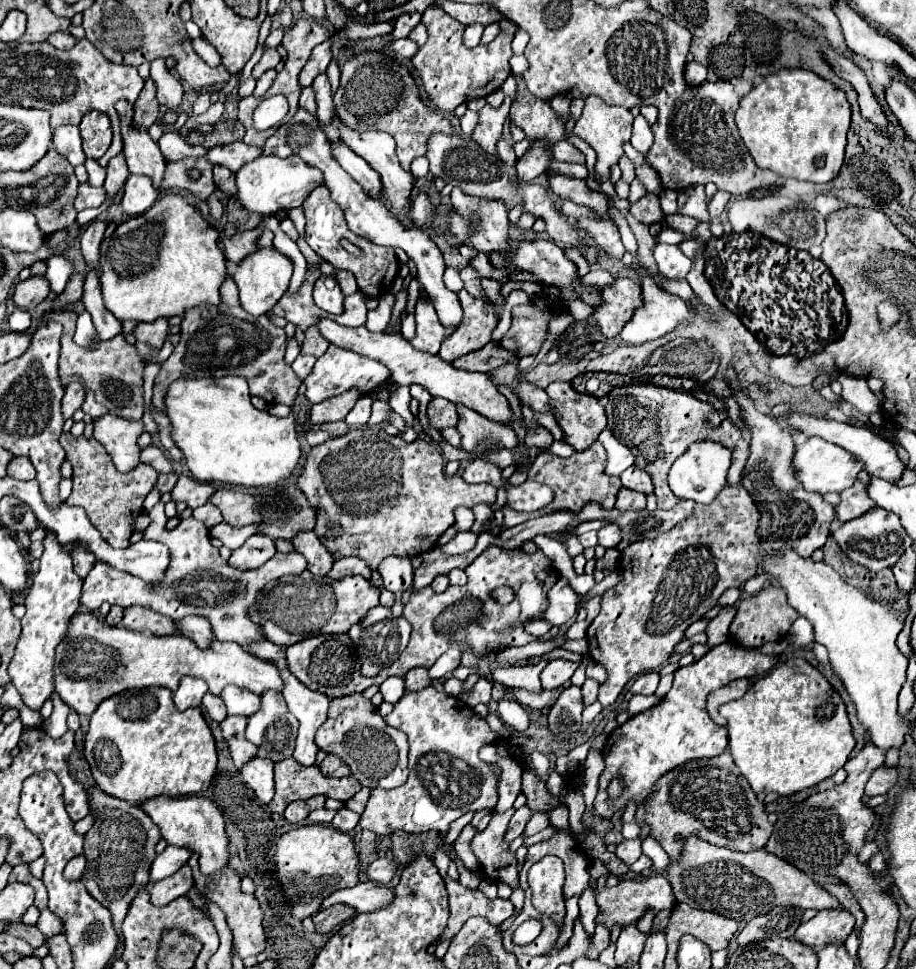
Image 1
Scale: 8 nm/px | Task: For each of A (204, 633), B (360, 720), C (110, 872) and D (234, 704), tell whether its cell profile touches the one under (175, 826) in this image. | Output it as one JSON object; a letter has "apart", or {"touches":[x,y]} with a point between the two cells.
{"A":"apart","B":"apart","C":{"touches":[152,820]},"D":"apart"}

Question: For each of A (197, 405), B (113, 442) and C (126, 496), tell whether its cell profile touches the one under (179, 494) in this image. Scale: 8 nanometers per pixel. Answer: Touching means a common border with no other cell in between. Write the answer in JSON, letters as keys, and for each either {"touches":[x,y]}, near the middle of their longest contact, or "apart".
{"A":{"touches":[206,482]},"B":"apart","C":"apart"}

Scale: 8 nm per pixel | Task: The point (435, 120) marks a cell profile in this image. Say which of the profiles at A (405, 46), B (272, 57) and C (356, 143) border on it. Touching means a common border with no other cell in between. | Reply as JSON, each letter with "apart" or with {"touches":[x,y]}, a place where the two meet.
{"A":{"touches":[390,57]},"B":"apart","C":{"touches":[376,131]}}

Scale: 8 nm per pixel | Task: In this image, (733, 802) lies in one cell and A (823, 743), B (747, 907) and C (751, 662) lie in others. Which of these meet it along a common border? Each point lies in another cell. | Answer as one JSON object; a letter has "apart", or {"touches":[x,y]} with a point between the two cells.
{"A":{"touches":[741,772]},"B":{"touches":[714,845]},"C":{"touches":[677,768]}}

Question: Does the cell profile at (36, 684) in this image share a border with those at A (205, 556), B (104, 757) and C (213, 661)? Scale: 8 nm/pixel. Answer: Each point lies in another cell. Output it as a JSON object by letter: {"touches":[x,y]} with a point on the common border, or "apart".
{"A":{"touches":[80,592]},"B":"apart","C":{"touches":[55,653]}}

